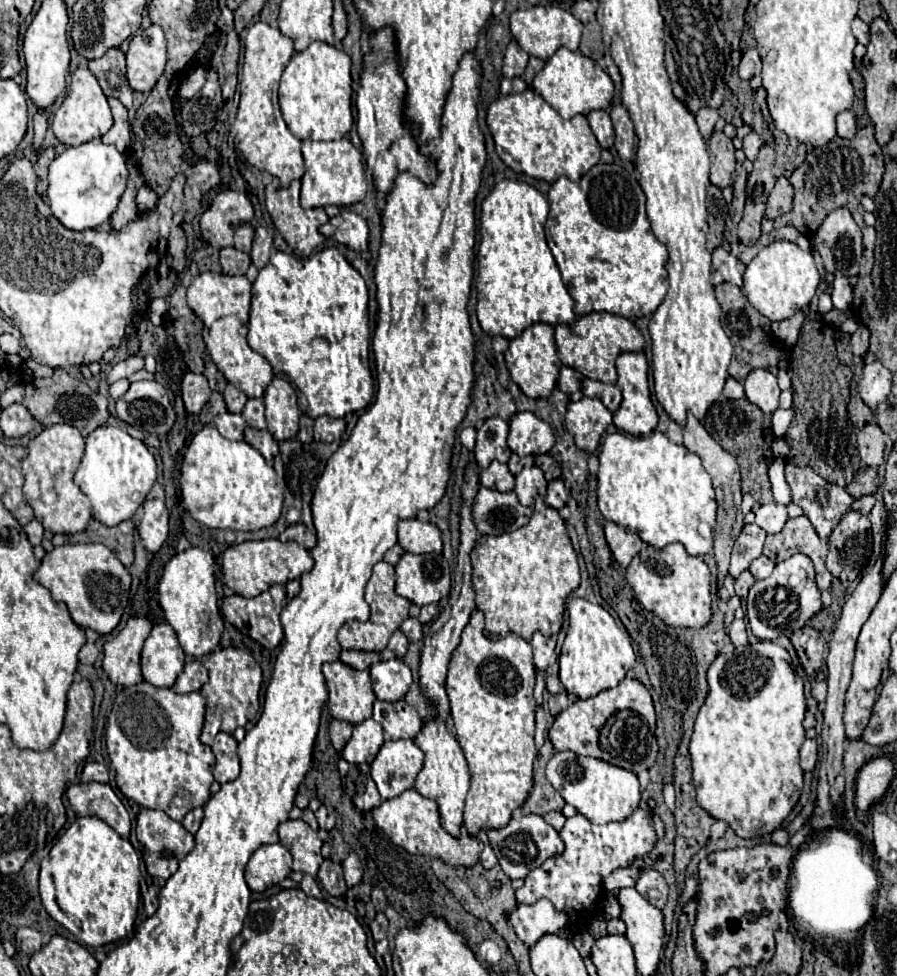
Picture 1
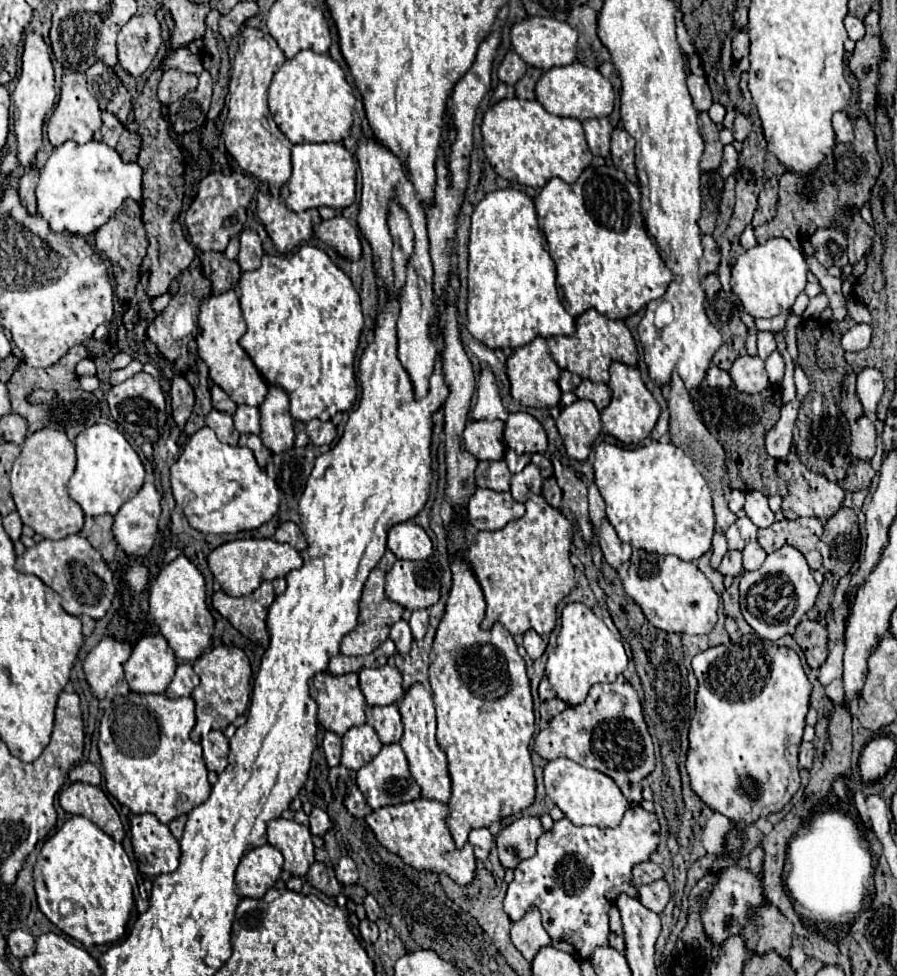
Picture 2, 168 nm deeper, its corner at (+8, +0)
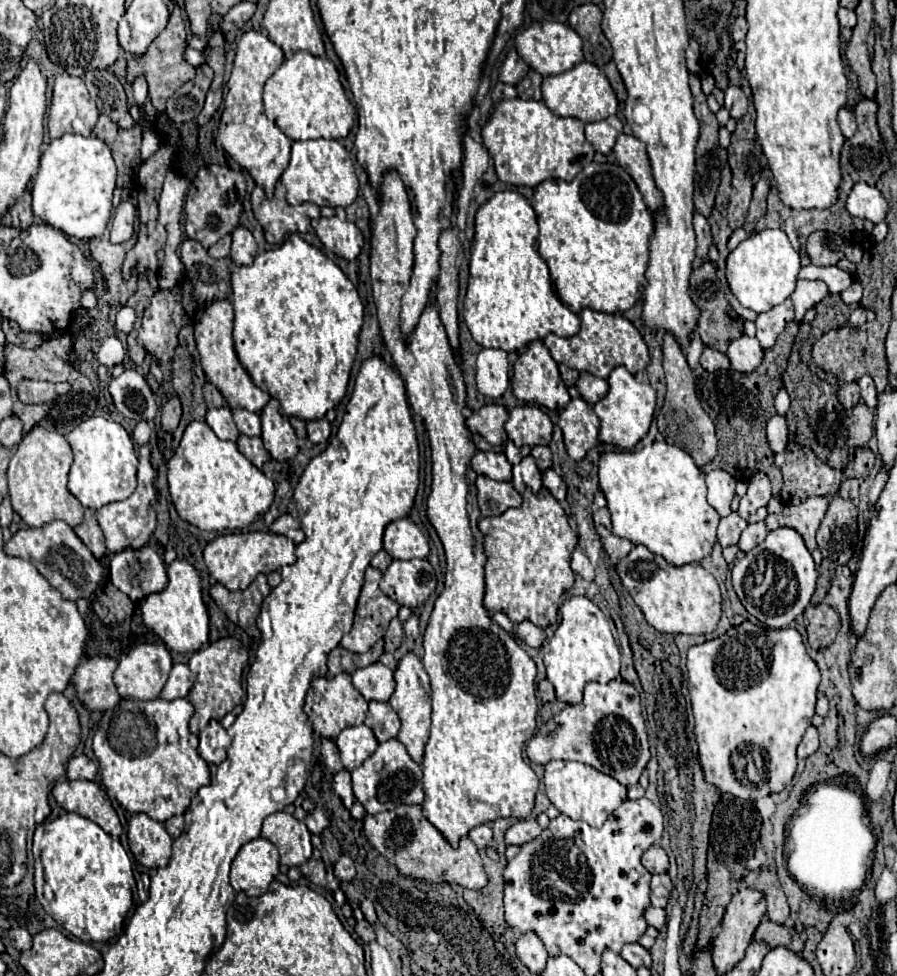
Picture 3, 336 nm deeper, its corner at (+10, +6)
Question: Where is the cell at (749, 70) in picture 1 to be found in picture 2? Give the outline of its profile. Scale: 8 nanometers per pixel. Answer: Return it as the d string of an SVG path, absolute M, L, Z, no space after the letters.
M738 32L738 34L734 36L734 40L732 40L734 60L736 60L736 62L740 62L740 58L748 56L748 46L750 46L750 42L748 42L748 34L746 34L746 32Z

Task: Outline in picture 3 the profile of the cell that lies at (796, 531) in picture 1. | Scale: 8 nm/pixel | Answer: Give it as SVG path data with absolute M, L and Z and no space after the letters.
M812 496L798 506L784 506L780 514L768 514L766 526L768 530L776 530L780 526L790 526L798 530L808 546L808 550L817 548L816 533L818 526L828 510L830 496Z

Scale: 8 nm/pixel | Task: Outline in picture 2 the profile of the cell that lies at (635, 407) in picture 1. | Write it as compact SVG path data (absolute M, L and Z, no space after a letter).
M614 362L610 366L610 382L608 382L608 386L612 390L612 400L602 410L602 430L606 434L616 436L624 444L642 442L652 432L652 428L654 428L654 424L656 424L658 416L660 416L660 408L658 408L658 402L654 400L654 396L644 386L638 368L622 364L622 362Z

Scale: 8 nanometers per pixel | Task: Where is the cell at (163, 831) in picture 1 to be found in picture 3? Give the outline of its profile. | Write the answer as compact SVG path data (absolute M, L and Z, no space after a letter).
M134 814L128 822L128 846L136 862L148 868L166 866L172 854L172 838L164 826L146 814Z

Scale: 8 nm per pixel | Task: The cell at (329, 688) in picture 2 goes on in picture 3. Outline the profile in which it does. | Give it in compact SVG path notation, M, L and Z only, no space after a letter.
M342 672L334 678L316 678L306 694L306 704L304 704L304 712L308 716L308 720L312 722L312 730L322 736L322 738L336 738L344 728L348 726L356 726L362 724L366 714L368 714L368 702L364 700L364 696L352 686L352 678L350 674Z

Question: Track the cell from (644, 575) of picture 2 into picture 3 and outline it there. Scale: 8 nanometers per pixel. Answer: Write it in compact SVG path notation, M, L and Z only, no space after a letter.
M634 546L632 552L618 562L618 576L624 588L642 610L646 622L666 634L710 634L722 616L720 586L714 576L698 562L686 566L670 566L662 556L652 554L646 546Z

